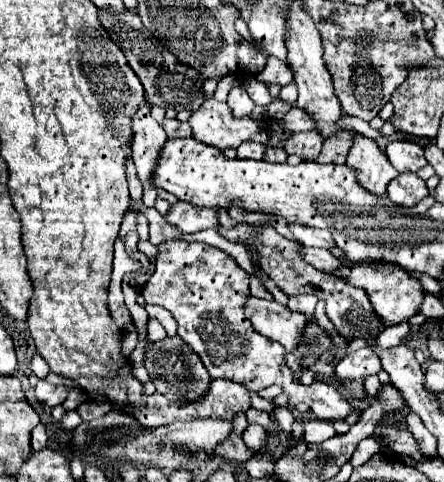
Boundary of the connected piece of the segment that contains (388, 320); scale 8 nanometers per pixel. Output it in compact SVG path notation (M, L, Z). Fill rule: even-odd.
M349 263L349 265L343 265L337 271L333 271L333 275L367 293L383 327L391 327L391 325L399 325L403 321L407 321L411 315L415 315L419 311L419 303L423 301L423 289L421 289L419 281L413 279L401 267L395 267L393 263L385 263L385 265L377 265L377 263L353 265L353 263Z

